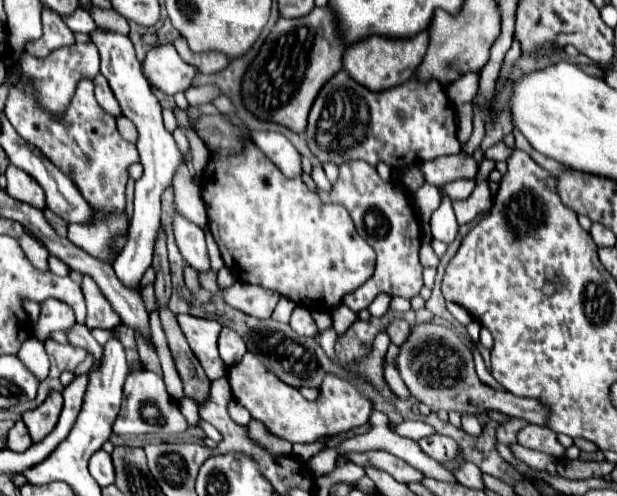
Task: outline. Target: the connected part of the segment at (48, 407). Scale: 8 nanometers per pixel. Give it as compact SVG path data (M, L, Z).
M53 392L39 408L23 414L23 422L35 444L41 442L55 428L61 408L63 408L63 396L61 396L61 392Z

